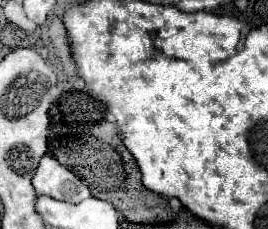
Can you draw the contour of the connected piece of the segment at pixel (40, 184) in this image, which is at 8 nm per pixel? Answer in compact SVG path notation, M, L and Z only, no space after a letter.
M49 154L41 158L31 182L39 196L49 196L71 204L79 204L81 200L91 196L89 188Z

